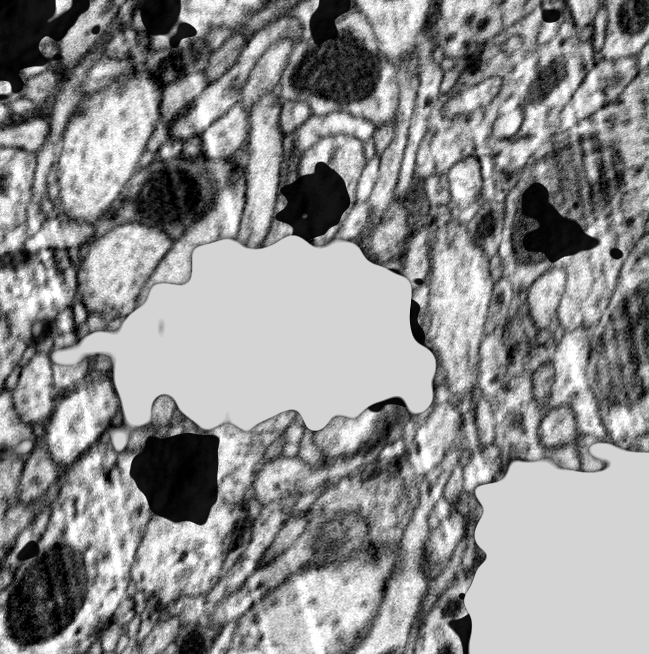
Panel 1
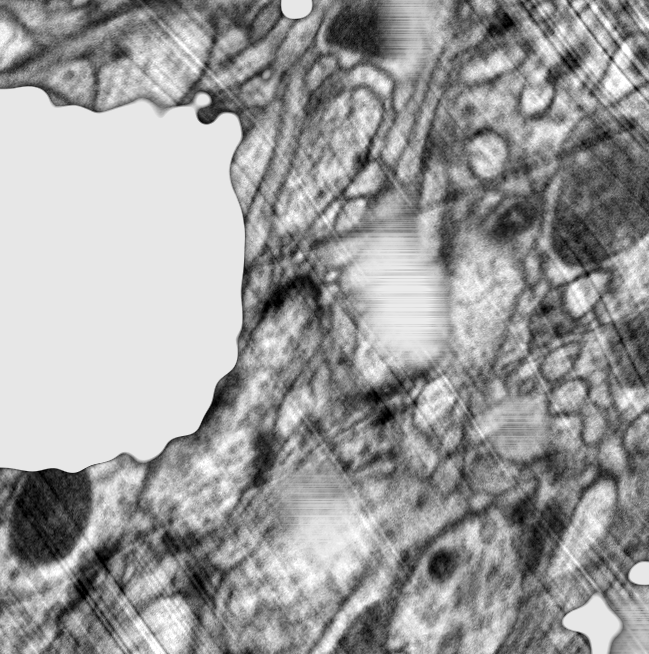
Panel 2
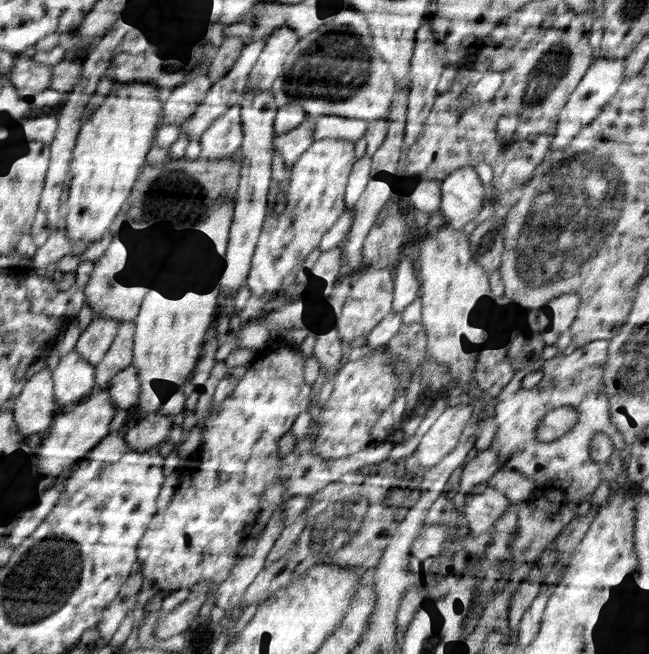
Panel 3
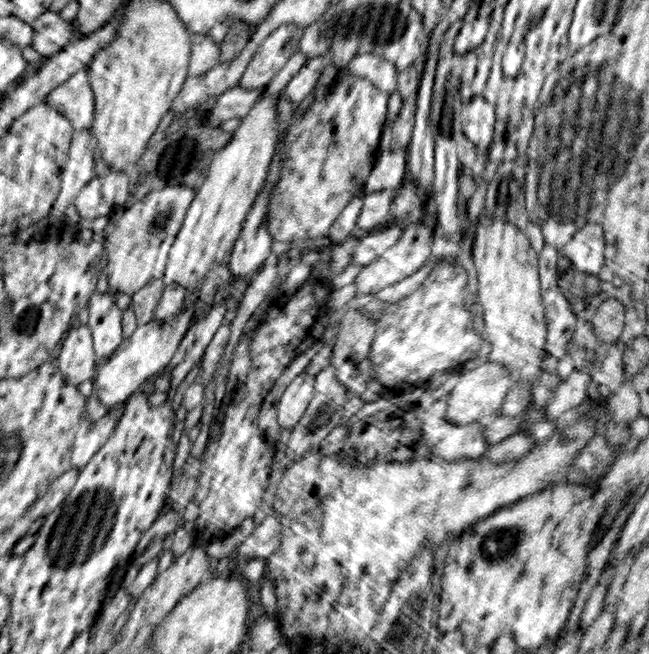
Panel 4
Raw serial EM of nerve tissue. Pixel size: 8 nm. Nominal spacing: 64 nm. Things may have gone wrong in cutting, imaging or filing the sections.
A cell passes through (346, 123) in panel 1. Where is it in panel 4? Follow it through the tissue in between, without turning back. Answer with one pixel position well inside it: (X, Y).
(387, 77)

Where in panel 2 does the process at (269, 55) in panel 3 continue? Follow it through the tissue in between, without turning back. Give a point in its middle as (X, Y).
(302, 37)

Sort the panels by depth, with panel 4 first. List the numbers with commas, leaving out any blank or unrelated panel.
4, 2, 1, 3

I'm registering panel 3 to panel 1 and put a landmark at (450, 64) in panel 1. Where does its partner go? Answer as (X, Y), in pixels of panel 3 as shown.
(446, 62)

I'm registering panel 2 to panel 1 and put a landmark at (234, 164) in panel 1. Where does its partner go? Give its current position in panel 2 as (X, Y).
(267, 114)

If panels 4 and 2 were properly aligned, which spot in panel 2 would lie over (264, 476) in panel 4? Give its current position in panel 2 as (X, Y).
(246, 486)

